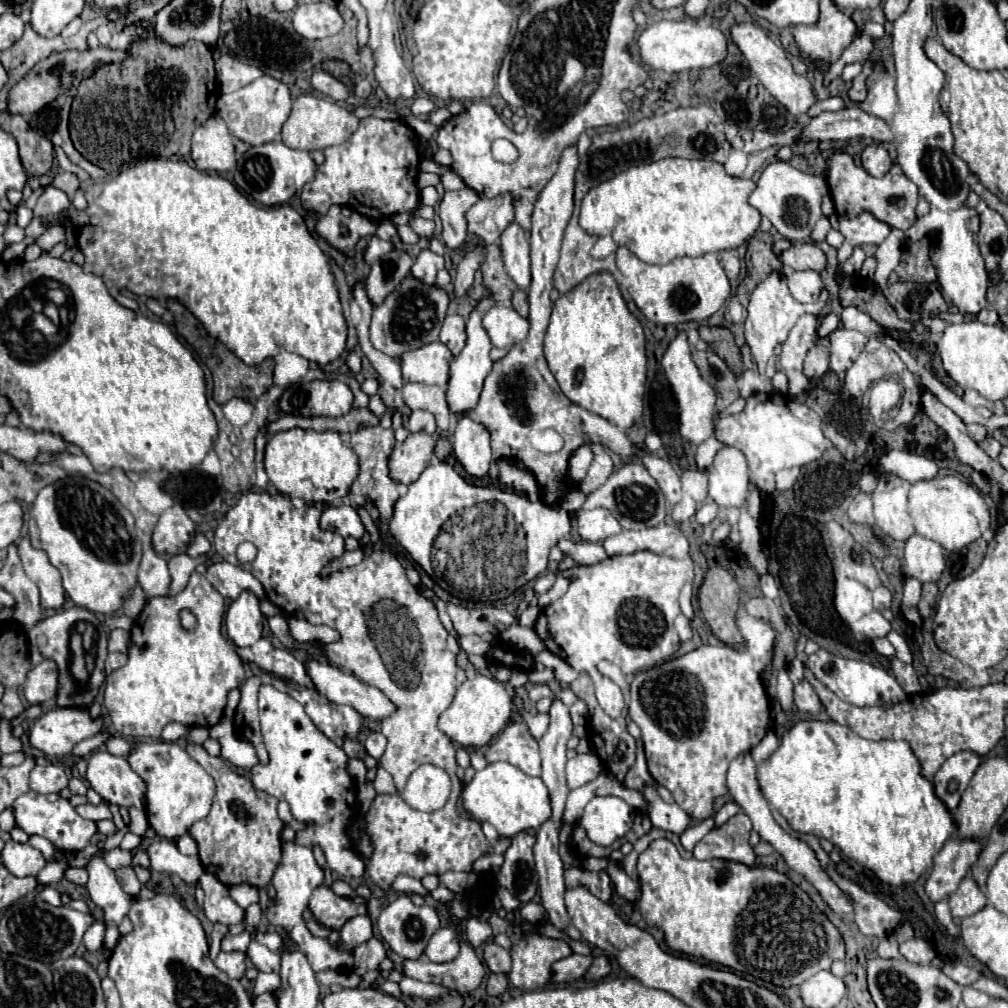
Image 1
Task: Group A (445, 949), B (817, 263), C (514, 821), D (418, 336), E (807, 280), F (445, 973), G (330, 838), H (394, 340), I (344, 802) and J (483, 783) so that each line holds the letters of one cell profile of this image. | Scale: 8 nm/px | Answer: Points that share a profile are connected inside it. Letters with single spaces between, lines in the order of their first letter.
A
B
C J
D H
E
F
G I

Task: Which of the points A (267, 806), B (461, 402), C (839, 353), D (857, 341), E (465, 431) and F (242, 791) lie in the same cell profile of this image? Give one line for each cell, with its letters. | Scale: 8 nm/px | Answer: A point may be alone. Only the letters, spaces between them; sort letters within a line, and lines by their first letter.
A F
B
C D
E

